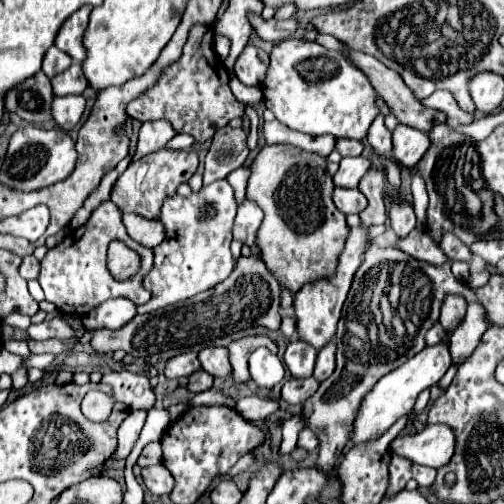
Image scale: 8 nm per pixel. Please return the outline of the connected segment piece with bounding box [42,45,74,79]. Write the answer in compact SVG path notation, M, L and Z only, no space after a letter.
M52 45L52 47L46 51L46 55L44 55L42 71L52 79L56 73L66 71L72 63L74 63L74 61L72 61L72 57L70 57L70 55L66 55L64 51L60 51L58 47L54 47L54 45Z

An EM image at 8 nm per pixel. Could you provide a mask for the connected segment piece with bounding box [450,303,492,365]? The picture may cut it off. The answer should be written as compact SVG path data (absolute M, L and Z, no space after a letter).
M468 303L466 317L450 337L450 355L454 365L462 365L472 355L490 325L486 309L480 303Z

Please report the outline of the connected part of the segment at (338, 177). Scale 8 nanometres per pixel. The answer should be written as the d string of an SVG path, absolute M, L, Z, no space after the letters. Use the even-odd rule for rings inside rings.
M348 157L340 161L338 171L334 173L332 181L336 187L358 187L360 177L370 169L370 161L366 157Z

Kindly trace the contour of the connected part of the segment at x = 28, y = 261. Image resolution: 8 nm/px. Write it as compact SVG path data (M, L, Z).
M34 255L24 257L24 259L22 259L22 265L20 265L20 275L22 275L26 281L38 279L38 275L40 275L40 261L38 261Z

